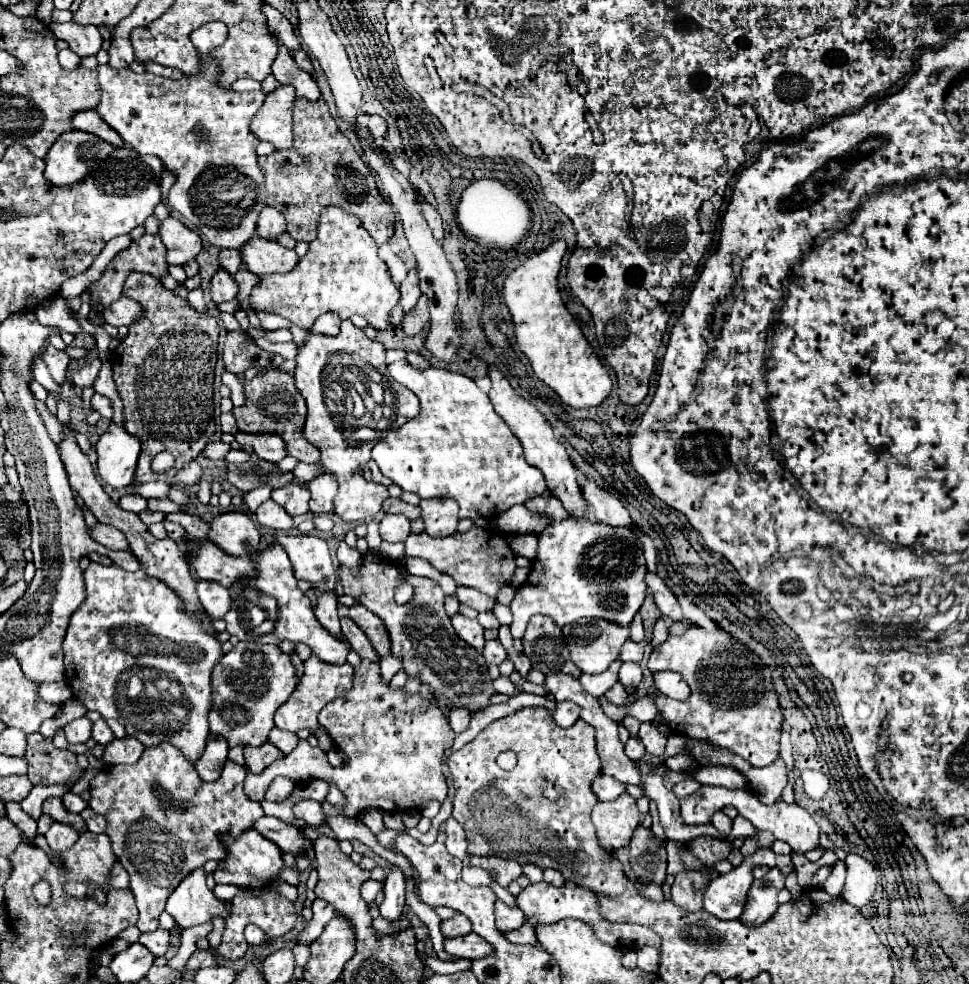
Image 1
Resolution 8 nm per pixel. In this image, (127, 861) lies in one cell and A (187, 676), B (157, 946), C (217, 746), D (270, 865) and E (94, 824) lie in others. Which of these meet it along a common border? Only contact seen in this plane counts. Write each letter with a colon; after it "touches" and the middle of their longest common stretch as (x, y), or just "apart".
A: touches (174, 747)
B: touches (151, 931)
C: touches (209, 781)
D: touches (232, 838)
E: touches (101, 814)

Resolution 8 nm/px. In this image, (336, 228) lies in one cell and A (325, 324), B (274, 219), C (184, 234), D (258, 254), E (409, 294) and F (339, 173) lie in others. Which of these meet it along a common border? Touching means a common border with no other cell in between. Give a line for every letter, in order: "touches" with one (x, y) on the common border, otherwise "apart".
A: touches (324, 313)
B: apart
C: apart
D: touches (281, 273)
E: touches (399, 294)
F: touches (350, 213)

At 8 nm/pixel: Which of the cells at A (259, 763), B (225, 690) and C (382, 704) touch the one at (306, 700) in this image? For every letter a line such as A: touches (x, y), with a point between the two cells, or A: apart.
A: apart
B: touches (284, 702)
C: touches (335, 697)

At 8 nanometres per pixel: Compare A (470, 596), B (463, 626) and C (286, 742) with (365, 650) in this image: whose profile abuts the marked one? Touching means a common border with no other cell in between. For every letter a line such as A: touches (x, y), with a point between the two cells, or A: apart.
A: apart
B: apart
C: apart

